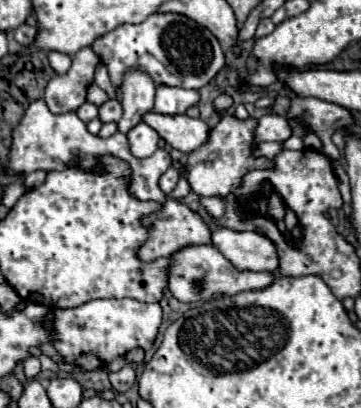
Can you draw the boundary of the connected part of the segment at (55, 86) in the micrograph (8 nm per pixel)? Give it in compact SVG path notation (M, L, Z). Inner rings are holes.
M91 48L79 50L73 58L73 66L67 74L55 76L49 80L45 88L45 104L53 114L75 112L87 96L87 84L93 82L95 66L99 58Z

